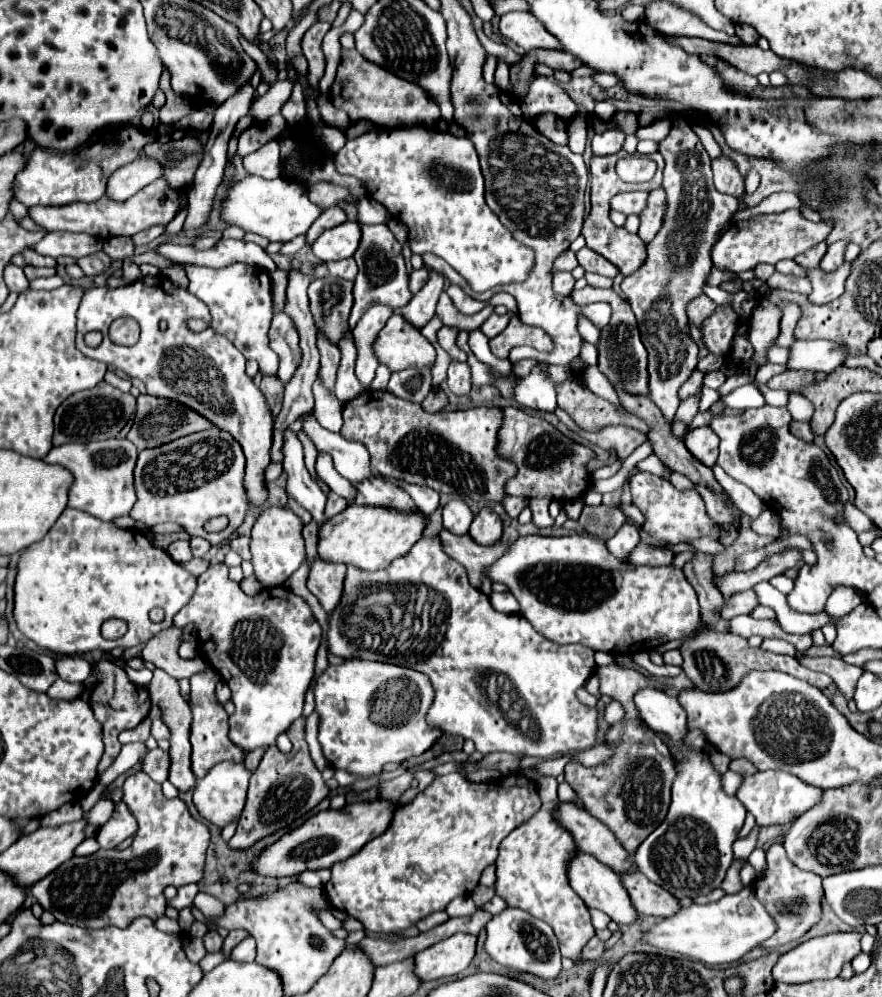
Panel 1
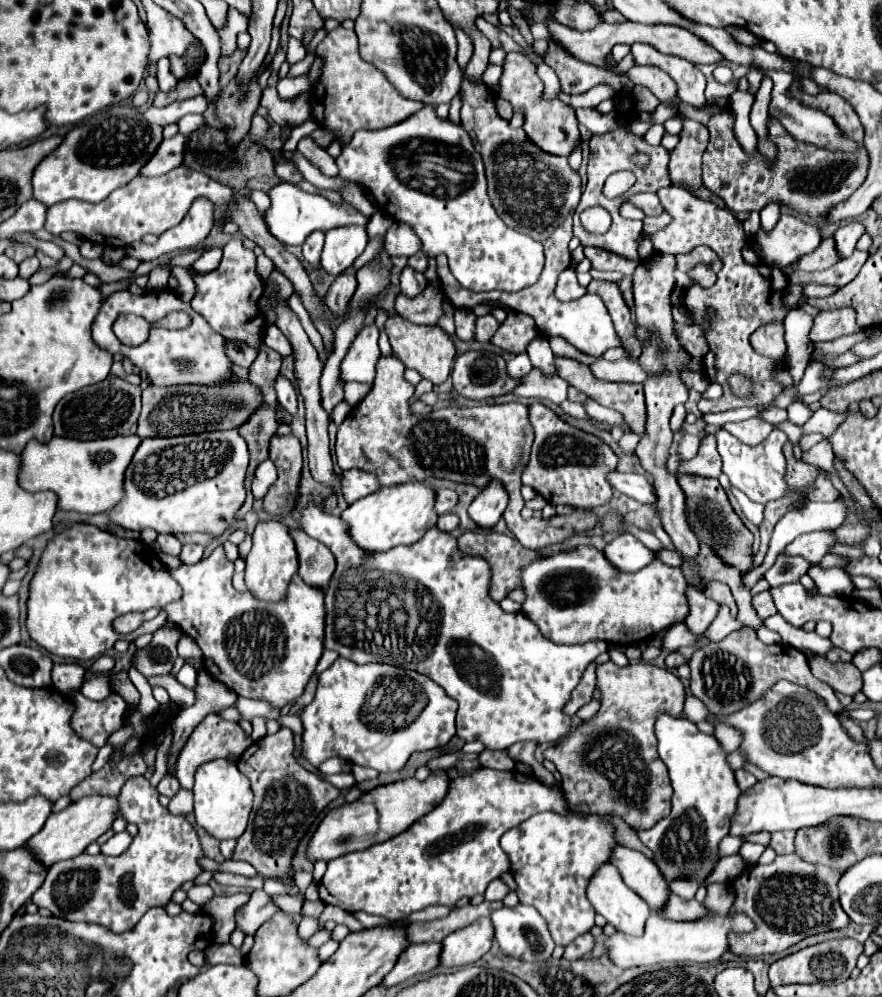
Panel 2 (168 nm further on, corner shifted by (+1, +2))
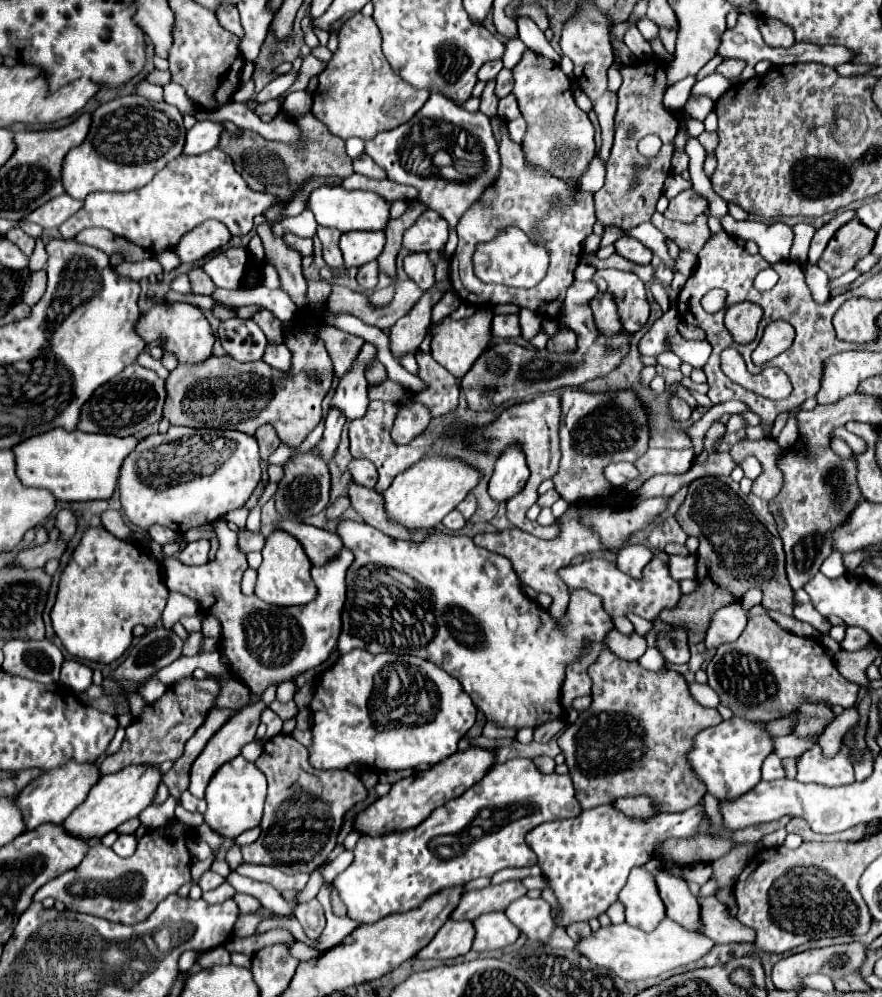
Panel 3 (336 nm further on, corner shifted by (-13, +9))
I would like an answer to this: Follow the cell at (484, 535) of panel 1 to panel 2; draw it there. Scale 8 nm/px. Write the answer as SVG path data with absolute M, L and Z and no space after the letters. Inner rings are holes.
M490 480L490 484L484 486L484 490L480 490L480 494L470 504L468 516L478 526L492 528L500 520L506 504L508 504L508 492L504 484L500 484L500 480Z

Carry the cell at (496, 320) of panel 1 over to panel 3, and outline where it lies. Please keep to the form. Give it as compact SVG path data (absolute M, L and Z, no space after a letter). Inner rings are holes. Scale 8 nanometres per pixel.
M494 315L492 335L500 339L516 339L520 337L518 315Z

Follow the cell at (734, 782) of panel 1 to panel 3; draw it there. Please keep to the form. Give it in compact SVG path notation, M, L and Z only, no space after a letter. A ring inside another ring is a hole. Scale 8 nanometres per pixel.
M768 755L762 763L762 779L764 781L774 781L774 779L782 779L784 777L784 769L782 763L776 755Z

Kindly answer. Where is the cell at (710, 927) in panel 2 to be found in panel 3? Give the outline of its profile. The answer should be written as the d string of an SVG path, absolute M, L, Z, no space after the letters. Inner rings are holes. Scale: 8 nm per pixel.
M670 917L662 919L660 925L652 933L646 933L638 927L630 927L628 923L620 923L620 925L602 927L600 931L592 933L590 937L578 941L578 951L582 955L586 955L596 965L612 969L626 981L654 977L668 969L674 969L674 967L680 967L686 963L694 963L694 961L702 959L704 955L708 955L714 947L716 947L716 943L710 937L706 937L702 931L688 931L686 927L678 925Z

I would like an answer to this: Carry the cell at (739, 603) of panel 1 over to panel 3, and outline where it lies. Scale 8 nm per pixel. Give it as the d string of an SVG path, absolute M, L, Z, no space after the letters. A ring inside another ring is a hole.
M802 589L794 591L794 617L810 623L820 633L828 633L832 627L818 611L814 611L814 607L810 605L810 597L806 597L806 591L802 591Z

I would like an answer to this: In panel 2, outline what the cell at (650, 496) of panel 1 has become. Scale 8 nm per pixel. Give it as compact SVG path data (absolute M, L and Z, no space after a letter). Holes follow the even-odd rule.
M612 472L608 474L608 482L614 490L638 500L640 504L652 504L656 502L652 486L646 482L642 474L622 474L622 472Z

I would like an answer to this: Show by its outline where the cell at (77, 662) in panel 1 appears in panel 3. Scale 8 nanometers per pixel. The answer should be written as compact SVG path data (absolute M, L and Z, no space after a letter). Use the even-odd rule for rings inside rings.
M76 659L64 661L60 683L68 685L76 693L82 693L82 691L86 691L92 685L92 669L88 665L76 661Z

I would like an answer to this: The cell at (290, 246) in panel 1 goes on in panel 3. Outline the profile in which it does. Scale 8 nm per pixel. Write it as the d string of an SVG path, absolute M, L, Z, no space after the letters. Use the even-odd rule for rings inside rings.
M268 263L262 267L262 285L266 285L268 289L278 289L278 273Z

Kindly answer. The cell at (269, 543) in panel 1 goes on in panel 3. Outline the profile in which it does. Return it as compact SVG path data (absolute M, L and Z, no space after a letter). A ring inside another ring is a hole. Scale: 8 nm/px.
M276 529L266 537L266 545L262 549L262 565L258 567L258 581L256 581L256 595L272 605L306 605L316 597L316 587L310 579L312 563L308 555L302 551L302 545L298 539L294 539L290 533Z

